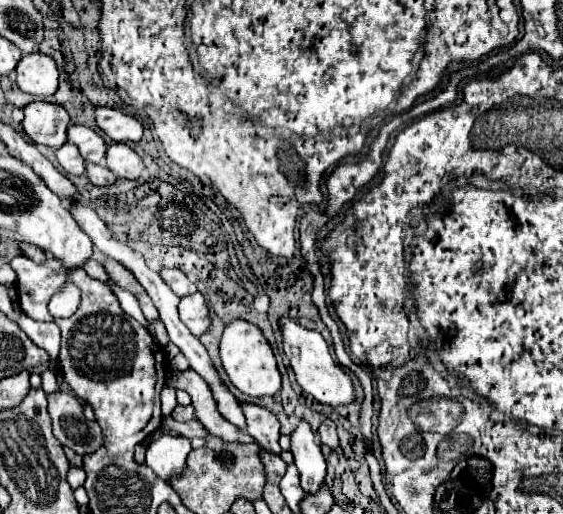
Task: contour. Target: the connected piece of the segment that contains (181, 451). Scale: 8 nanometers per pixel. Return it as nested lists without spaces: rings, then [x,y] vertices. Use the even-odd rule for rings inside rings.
[[[161,436],[147,446],[145,464],[155,470],[155,474],[163,480],[181,474],[185,468],[185,460],[191,452],[191,440],[185,437]]]

